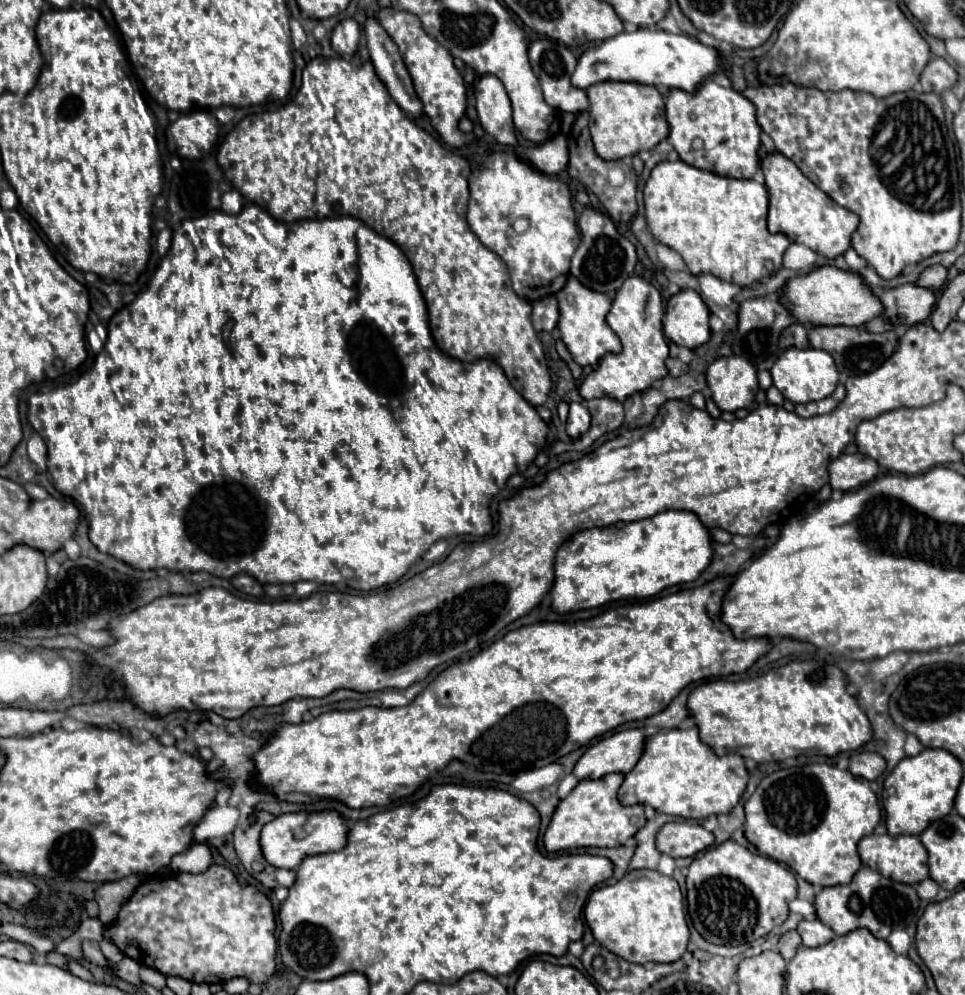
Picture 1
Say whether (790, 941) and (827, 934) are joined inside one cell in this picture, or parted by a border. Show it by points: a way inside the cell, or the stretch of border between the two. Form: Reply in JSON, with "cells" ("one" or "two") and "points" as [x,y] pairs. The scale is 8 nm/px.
{"cells":"two","points":[[796,930],[798,932],[798,935],[800,935],[800,937],[802,938],[802,946]]}

